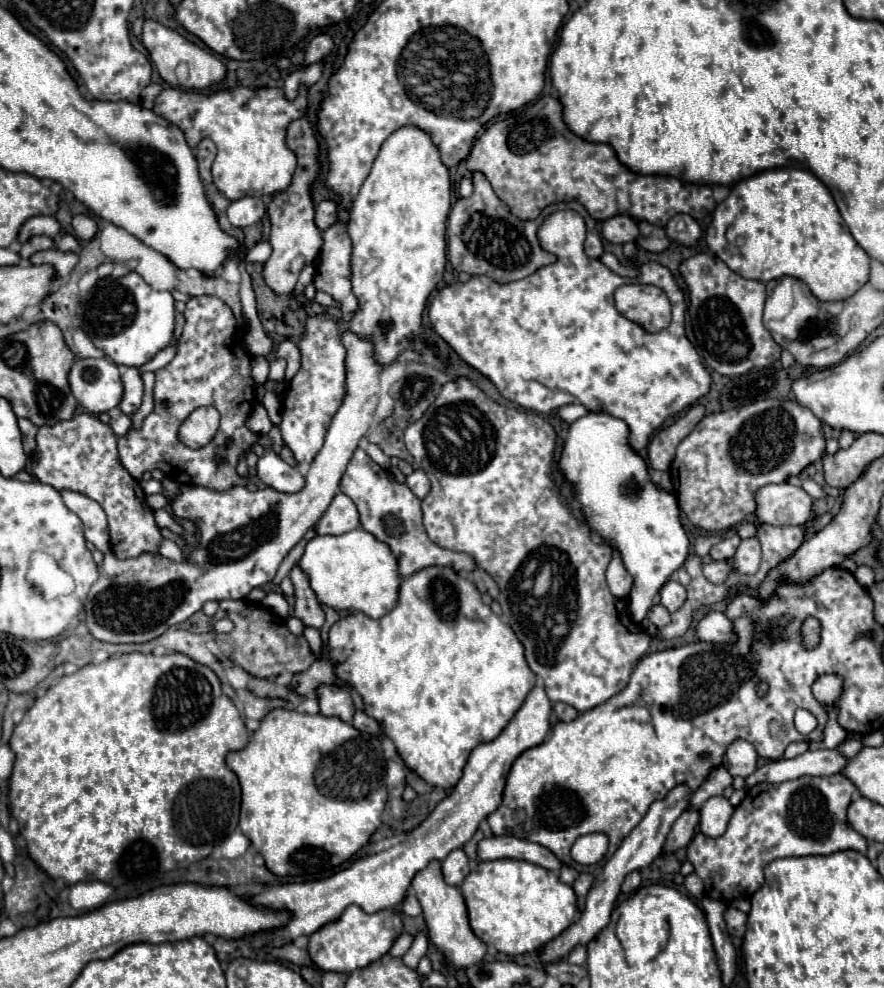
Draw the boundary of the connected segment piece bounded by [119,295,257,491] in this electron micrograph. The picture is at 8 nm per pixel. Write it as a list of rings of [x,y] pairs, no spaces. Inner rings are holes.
[[[209,295],[191,297],[191,301],[187,303],[187,309],[185,309],[185,327],[179,337],[177,355],[173,357],[173,361],[169,365],[155,371],[155,389],[153,389],[155,409],[151,411],[151,415],[145,417],[143,427],[139,431],[129,429],[129,433],[125,437],[119,437],[121,463],[137,481],[141,481],[141,475],[145,471],[161,469],[167,475],[167,479],[171,479],[175,483],[205,485],[207,489],[213,489],[213,491],[225,491],[235,485],[247,485],[247,479],[239,477],[235,467],[237,467],[237,461],[243,455],[243,451],[247,451],[257,441],[257,435],[253,431],[249,431],[245,425],[245,421],[255,405],[253,385],[255,385],[255,381],[251,377],[251,355],[247,353],[247,349],[243,345],[243,331],[241,331],[237,319],[233,317],[233,311],[219,297],[209,297]],[[161,401],[167,401],[169,407],[163,407]],[[207,405],[213,405],[221,413],[219,431],[211,439],[211,443],[207,443],[205,447],[189,449],[177,437],[179,423],[197,407],[207,407]]]

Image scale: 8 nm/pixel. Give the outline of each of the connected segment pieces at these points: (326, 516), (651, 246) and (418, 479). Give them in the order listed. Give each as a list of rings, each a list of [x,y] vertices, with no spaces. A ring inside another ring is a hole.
[[[337,493],[327,511],[323,513],[321,521],[317,523],[317,533],[319,535],[341,535],[353,529],[359,529],[359,511],[357,505],[345,495]]]
[[[639,223],[639,237],[637,237],[637,245],[647,249],[647,251],[663,251],[669,245],[669,239],[665,237],[663,227],[657,225],[649,225],[649,223]]]
[[[415,469],[415,471],[407,477],[407,487],[409,487],[419,499],[423,499],[423,497],[427,497],[427,493],[429,493],[429,489],[431,489],[431,483],[429,483],[427,475],[425,475],[421,469]]]

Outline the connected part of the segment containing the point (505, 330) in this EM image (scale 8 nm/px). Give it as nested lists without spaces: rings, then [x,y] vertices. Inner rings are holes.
[[[565,209],[565,211],[555,211],[555,213],[551,213],[551,215],[541,223],[541,227],[539,227],[538,230],[538,238],[544,250],[556,255],[557,261],[555,261],[553,265],[541,267],[541,269],[535,271],[533,275],[529,275],[529,277],[525,277],[525,279],[521,279],[521,281],[507,283],[507,285],[499,285],[499,283],[495,283],[495,281],[491,281],[489,277],[483,277],[483,275],[475,275],[475,277],[471,277],[467,283],[453,283],[453,285],[447,285],[447,287],[439,289],[437,295],[433,297],[431,307],[429,307],[429,321],[431,321],[433,329],[435,329],[435,333],[437,333],[439,337],[443,337],[443,339],[455,349],[455,353],[457,353],[465,363],[469,363],[471,367],[475,367],[477,371],[481,371],[485,377],[489,377],[505,399],[509,399],[509,401],[521,405],[523,409],[531,409],[531,411],[539,411],[539,413],[549,413],[549,411],[553,411],[553,409],[561,407],[561,405],[570,403],[585,405],[587,411],[609,413],[609,415],[613,415],[613,417],[617,417],[617,419],[623,419],[623,421],[627,423],[627,427],[629,427],[629,445],[631,445],[633,451],[641,451],[643,447],[647,447],[649,437],[663,425],[663,421],[665,421],[667,417],[677,415],[677,413],[681,413],[683,409],[687,409],[689,405],[693,405],[699,397],[707,395],[707,393],[709,393],[709,387],[711,387],[711,375],[709,375],[709,371],[703,367],[701,357],[697,355],[695,347],[691,345],[691,341],[689,341],[687,335],[685,335],[685,325],[683,325],[683,319],[685,319],[685,299],[683,299],[683,291],[677,287],[677,283],[675,283],[671,271],[669,271],[667,267],[659,265],[657,262],[648,262],[645,265],[640,265],[639,276],[632,279],[621,277],[621,275],[609,271],[599,259],[587,257],[585,251],[583,251],[585,221],[583,221],[583,217],[581,217],[577,211]],[[625,283],[649,283],[649,285],[655,285],[655,287],[659,287],[659,289],[663,289],[663,291],[667,293],[667,297],[669,297],[669,301],[671,301],[671,305],[673,305],[673,319],[671,319],[671,323],[669,323],[667,329],[663,329],[661,333],[647,333],[647,331],[643,331],[637,323],[633,323],[633,321],[629,321],[629,319],[625,319],[623,315],[617,313],[615,303],[613,303],[613,293],[615,293],[617,287],[621,287],[621,285],[625,285]]]

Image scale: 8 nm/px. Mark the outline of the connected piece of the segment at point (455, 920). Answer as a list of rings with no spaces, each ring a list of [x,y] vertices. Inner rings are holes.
[[[431,861],[423,871],[419,871],[413,879],[413,889],[422,907],[425,923],[427,923],[428,938],[445,957],[445,961],[453,965],[455,969],[467,969],[469,965],[479,963],[487,953],[487,945],[479,941],[475,933],[469,929],[467,907],[465,907],[463,895],[459,893],[457,887],[451,887],[443,881],[441,863]]]

